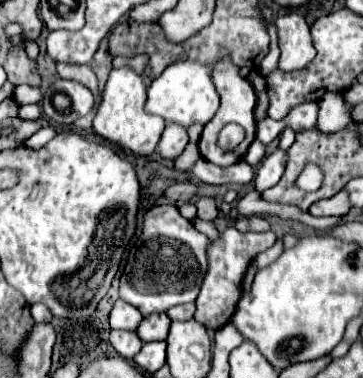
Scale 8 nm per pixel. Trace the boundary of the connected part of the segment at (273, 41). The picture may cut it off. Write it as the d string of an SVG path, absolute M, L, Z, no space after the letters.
M266 22L266 25L268 34L270 36L270 51L260 64L261 67L259 67L260 73L262 73L264 76L267 76L267 74L277 69L280 57L276 27L274 24L269 22Z

